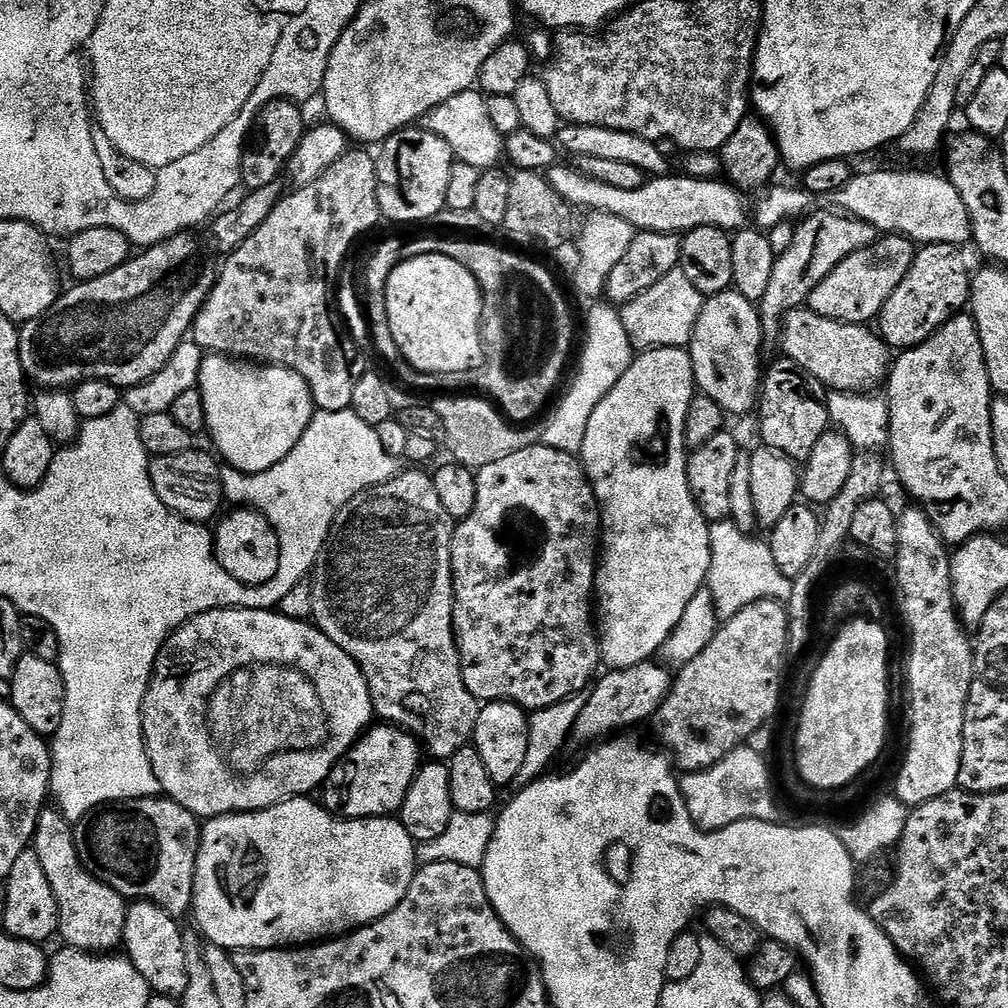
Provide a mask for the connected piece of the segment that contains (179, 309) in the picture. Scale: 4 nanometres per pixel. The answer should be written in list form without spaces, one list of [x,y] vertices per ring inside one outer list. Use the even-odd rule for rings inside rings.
[[[191,231],[177,233],[171,236],[169,240],[164,240],[161,244],[153,244],[152,247],[143,249],[139,254],[133,255],[118,270],[110,270],[110,274],[102,274],[102,278],[94,278],[83,282],[73,283],[69,292],[61,291],[57,300],[44,314],[34,318],[32,321],[26,321],[20,328],[20,361],[25,377],[33,385],[39,386],[44,390],[68,390],[73,386],[81,384],[84,380],[111,380],[117,388],[127,390],[137,387],[139,384],[146,383],[152,376],[158,374],[174,354],[180,343],[186,340],[189,335],[194,318],[198,310],[206,302],[210,290],[216,284],[217,273],[208,269],[208,264],[204,261],[204,256],[200,253],[200,244],[192,237]]]

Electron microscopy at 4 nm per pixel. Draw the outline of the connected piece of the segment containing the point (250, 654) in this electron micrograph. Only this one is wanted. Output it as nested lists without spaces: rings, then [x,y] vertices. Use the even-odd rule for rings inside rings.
[[[215,608],[187,620],[162,646],[156,665],[152,668],[152,681],[148,684],[148,693],[144,699],[142,726],[144,745],[154,770],[154,778],[158,778],[160,783],[161,793],[193,812],[197,818],[211,818],[229,816],[232,812],[261,812],[264,808],[281,804],[283,800],[304,798],[312,794],[315,788],[317,791],[327,780],[330,770],[334,770],[337,762],[348,755],[353,744],[364,735],[373,720],[372,699],[362,670],[348,657],[346,650],[334,646],[334,642],[330,642],[330,638],[326,638],[326,634],[322,634],[315,623],[295,620],[279,610]]]

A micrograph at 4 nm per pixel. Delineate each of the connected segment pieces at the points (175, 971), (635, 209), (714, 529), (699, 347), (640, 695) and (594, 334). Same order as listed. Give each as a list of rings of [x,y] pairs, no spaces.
[[[137,900],[128,904],[122,948],[134,970],[146,978],[149,989],[157,996],[182,997],[186,994],[186,982],[190,982],[190,953],[184,949],[184,936],[176,924],[179,924],[177,917],[156,904],[151,904],[149,900]]]
[[[574,166],[547,169],[550,186],[566,198],[573,209],[592,208],[593,213],[605,216],[617,216],[630,222],[633,228],[641,232],[674,232],[683,234],[694,228],[714,226],[725,230],[740,230],[745,227],[745,193],[732,187],[723,179],[696,180],[693,176],[669,174],[649,179],[638,190],[618,190],[606,182],[598,182],[589,176],[583,176]]]
[[[730,518],[713,521],[709,528],[711,562],[705,585],[710,590],[715,610],[722,622],[756,601],[776,600],[788,603],[793,597],[793,579],[779,570],[772,547],[767,541],[756,540],[757,537],[744,533]]]
[[[729,290],[707,297],[692,331],[692,341],[686,351],[694,366],[697,389],[714,398],[729,417],[744,416],[755,409],[762,388],[760,347],[765,347],[764,327],[760,324],[760,309],[741,292]]]
[[[660,662],[639,664],[633,668],[614,668],[603,674],[604,677],[601,675],[591,685],[582,710],[578,710],[578,722],[574,722],[571,739],[580,744],[591,745],[613,734],[632,730],[628,728],[642,723],[643,720],[651,721],[668,696],[668,691],[672,689],[674,679],[673,673]]]
[[[594,304],[586,314],[586,342],[578,362],[578,370],[540,440],[551,449],[577,455],[585,441],[590,415],[602,400],[617,385],[622,375],[632,365],[636,350],[632,347],[626,328],[622,325],[619,311],[610,304]]]

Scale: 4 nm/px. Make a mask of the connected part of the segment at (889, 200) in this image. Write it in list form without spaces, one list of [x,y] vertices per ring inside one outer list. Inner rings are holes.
[[[857,171],[842,186],[842,190],[834,193],[835,207],[841,213],[855,216],[857,220],[865,220],[874,226],[880,234],[899,234],[917,245],[954,244],[967,245],[972,238],[972,220],[968,217],[966,206],[954,190],[954,186],[943,175],[935,176],[932,172],[860,172]]]

